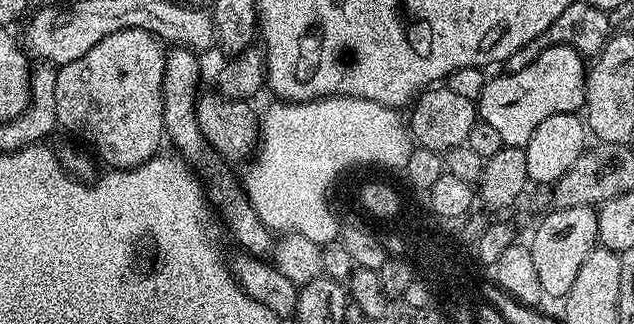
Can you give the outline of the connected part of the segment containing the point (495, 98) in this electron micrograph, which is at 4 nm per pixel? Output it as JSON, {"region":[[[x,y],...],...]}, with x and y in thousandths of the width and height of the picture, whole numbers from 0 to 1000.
{"region":[[[871,139],[864,151],[858,151],[858,164],[852,164],[852,176],[845,176],[845,188],[839,188],[839,201],[826,201],[826,213],[820,213],[820,225],[787,225],[785,235],[768,241],[763,275],[757,287],[757,299],[751,309],[754,336],[754,364],[759,377],[778,386],[789,407],[793,444],[801,454],[828,454],[830,438],[839,423],[839,410],[845,410],[845,395],[864,373],[864,361],[871,361],[877,349],[896,349],[897,355],[916,346],[924,315],[924,225],[927,207],[921,191],[920,170],[909,151],[902,151],[896,139]]]}

